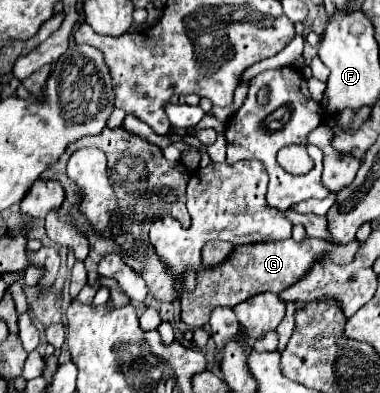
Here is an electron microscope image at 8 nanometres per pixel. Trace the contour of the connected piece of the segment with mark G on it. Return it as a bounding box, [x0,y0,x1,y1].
[180,237,360,329]

